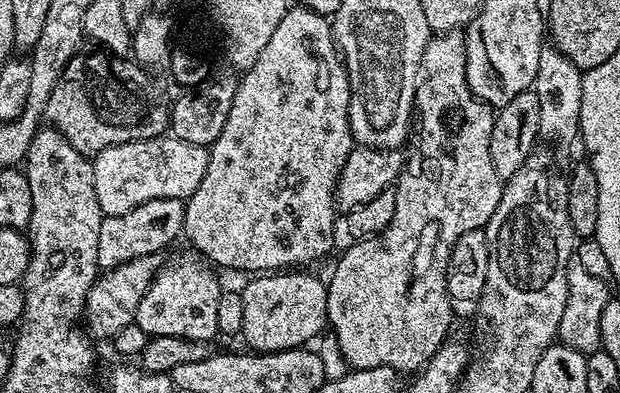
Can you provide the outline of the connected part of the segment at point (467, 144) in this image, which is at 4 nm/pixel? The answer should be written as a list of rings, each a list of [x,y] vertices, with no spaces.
[[[444,32],[439,36],[429,37],[426,44],[424,59],[420,65],[420,80],[416,84],[416,104],[414,107],[414,142],[416,138],[416,151],[407,155],[404,169],[394,183],[396,192],[396,207],[394,208],[394,220],[384,233],[373,234],[370,238],[362,238],[351,243],[352,247],[341,256],[332,270],[332,279],[327,279],[328,288],[328,326],[336,329],[334,341],[344,353],[345,363],[352,370],[378,368],[380,365],[388,365],[399,372],[405,370],[419,371],[438,352],[438,348],[449,341],[448,329],[454,323],[452,312],[452,297],[448,294],[448,262],[452,259],[454,244],[466,232],[479,230],[488,225],[490,216],[494,216],[494,208],[498,208],[498,200],[502,200],[504,182],[494,172],[494,160],[490,160],[490,132],[492,131],[493,107],[485,104],[470,88],[467,76],[468,48],[466,38],[460,32]]]

